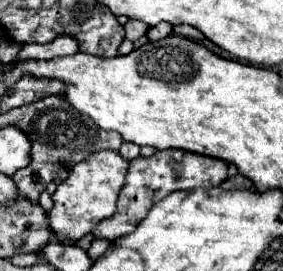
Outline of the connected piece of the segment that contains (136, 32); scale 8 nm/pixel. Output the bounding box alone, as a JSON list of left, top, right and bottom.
[125,18,149,42]

